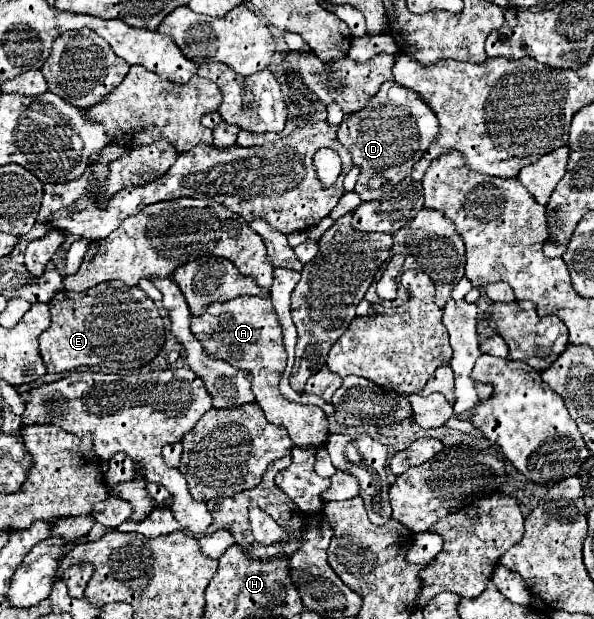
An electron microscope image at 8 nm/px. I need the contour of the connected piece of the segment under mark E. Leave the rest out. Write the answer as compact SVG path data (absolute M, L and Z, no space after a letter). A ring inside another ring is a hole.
M109 280L81 294L61 290L49 300L51 326L39 336L39 352L47 372L101 366L109 370L135 370L151 362L165 342L165 326L155 302L137 286Z

